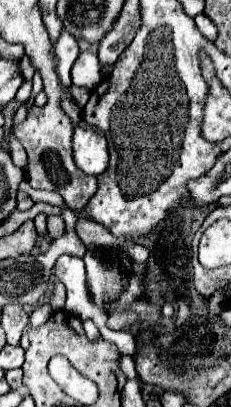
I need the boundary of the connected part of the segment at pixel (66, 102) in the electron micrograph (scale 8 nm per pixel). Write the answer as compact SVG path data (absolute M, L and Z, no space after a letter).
M70 98L62 99L61 107L71 119L73 126L82 120L81 109Z

